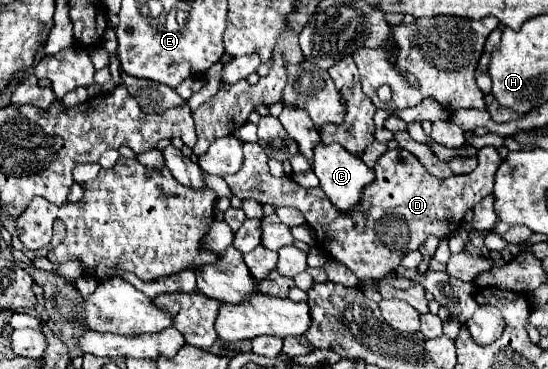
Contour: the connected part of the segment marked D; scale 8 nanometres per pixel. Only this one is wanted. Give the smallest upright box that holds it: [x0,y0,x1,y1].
[224,143,502,281]

